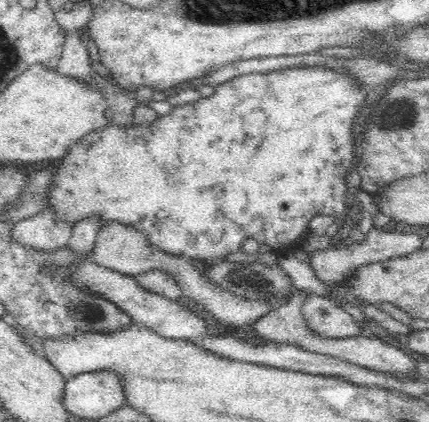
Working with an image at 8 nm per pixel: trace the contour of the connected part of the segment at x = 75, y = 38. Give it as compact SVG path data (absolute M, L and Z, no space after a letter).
M77 31L66 32L61 61L56 69L67 77L85 81L87 85L92 82L94 70L89 48Z

